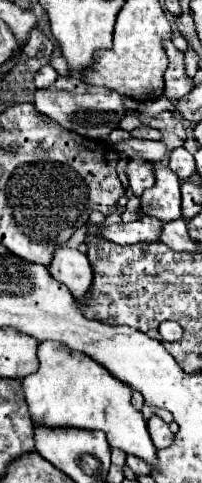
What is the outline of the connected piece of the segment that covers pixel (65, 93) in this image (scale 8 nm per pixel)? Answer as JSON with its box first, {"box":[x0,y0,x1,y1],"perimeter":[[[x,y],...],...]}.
{"box":[33,76,127,138],"perimeter":[[[59,76],[55,80],[55,84],[51,84],[49,88],[37,90],[33,104],[45,116],[49,116],[51,120],[57,120],[63,128],[75,130],[85,138],[105,138],[105,136],[109,136],[119,126],[123,116],[127,114],[123,96],[119,92],[115,92],[111,88],[85,84],[81,78],[75,78],[75,76],[73,78]]]}

